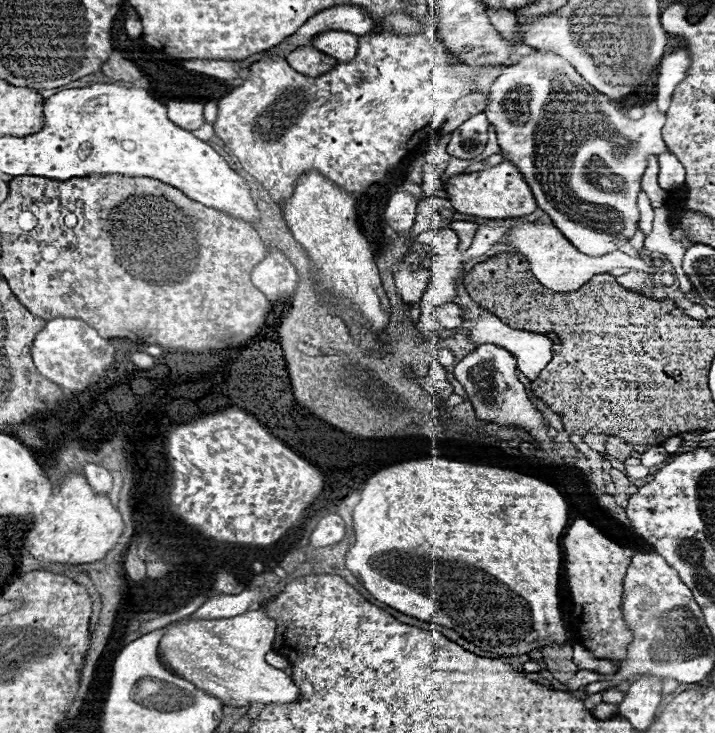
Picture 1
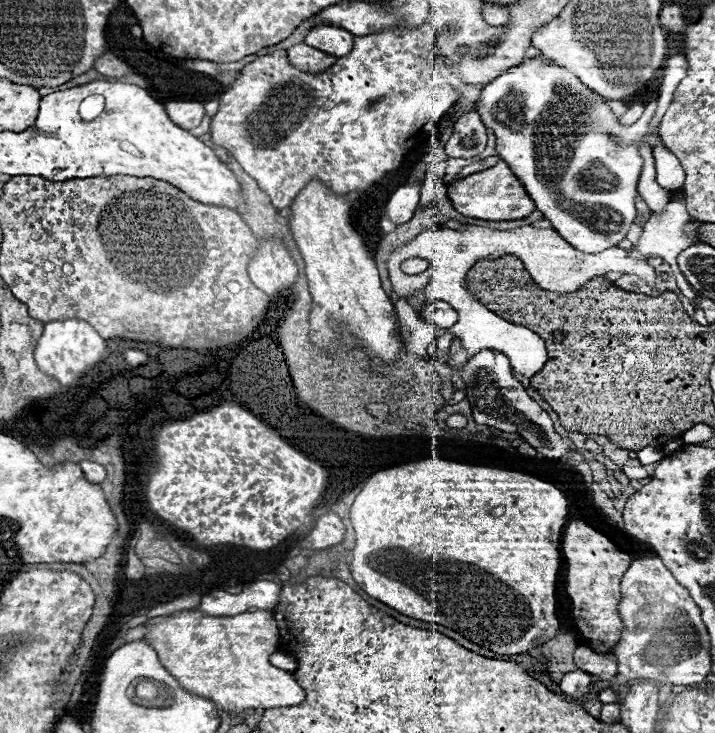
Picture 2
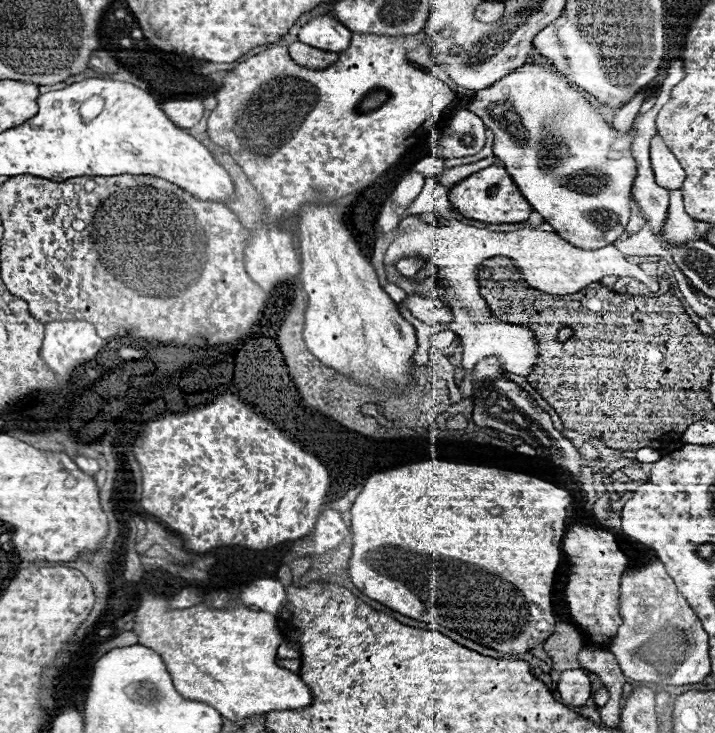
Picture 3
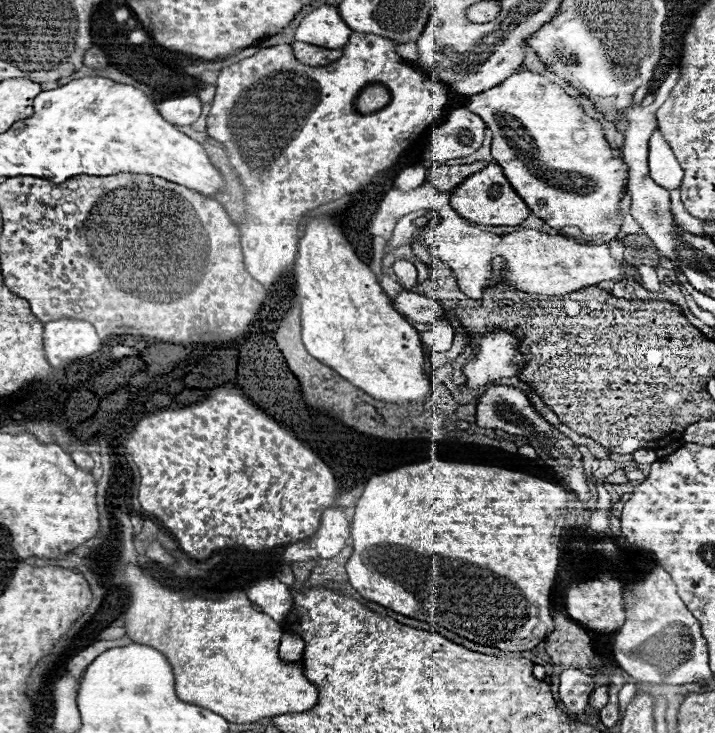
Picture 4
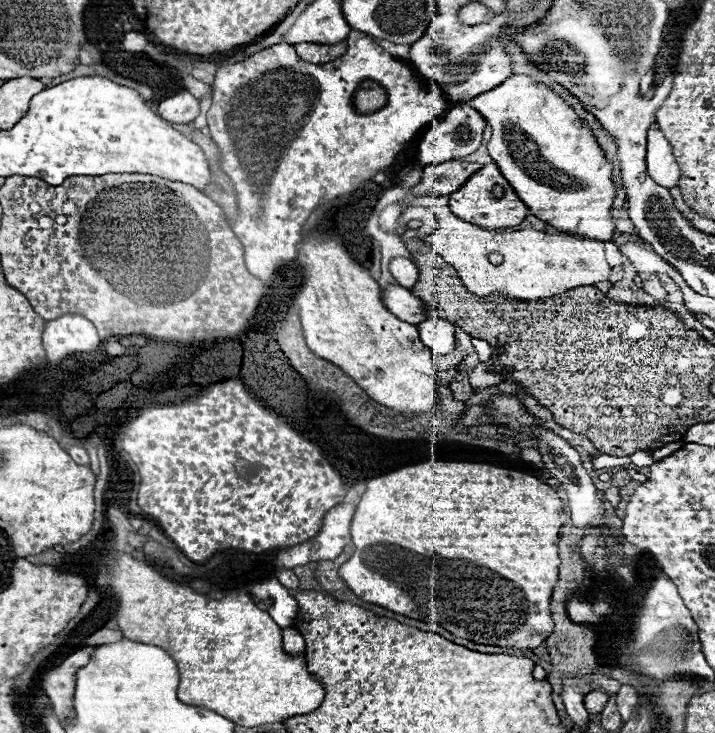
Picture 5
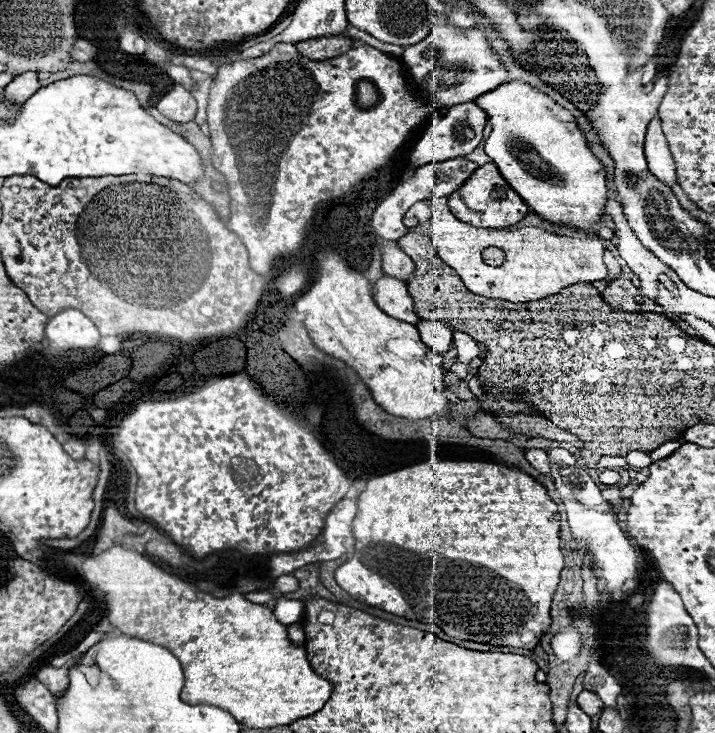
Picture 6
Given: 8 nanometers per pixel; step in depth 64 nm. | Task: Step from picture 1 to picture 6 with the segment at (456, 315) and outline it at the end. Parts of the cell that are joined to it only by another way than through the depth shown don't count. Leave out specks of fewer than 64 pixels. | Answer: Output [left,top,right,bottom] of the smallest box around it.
[374,274,420,324]

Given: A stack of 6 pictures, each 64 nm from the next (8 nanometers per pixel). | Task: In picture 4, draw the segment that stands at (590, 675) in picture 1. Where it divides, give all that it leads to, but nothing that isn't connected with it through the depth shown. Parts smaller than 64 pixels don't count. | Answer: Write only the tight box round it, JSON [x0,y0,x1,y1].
[560,670,596,714]

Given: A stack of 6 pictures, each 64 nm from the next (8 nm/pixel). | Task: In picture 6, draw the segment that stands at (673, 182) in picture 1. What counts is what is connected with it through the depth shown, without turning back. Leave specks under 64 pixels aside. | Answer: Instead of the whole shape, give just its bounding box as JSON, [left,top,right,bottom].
[644,114,676,184]

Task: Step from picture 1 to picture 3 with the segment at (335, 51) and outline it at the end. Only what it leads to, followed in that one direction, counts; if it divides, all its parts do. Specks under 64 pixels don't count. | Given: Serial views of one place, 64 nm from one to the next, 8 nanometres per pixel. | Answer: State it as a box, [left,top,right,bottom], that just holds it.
[298,12,352,52]

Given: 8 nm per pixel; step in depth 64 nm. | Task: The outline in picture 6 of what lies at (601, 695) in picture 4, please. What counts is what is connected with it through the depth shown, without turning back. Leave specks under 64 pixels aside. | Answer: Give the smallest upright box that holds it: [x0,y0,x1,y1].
[576,690,600,716]

